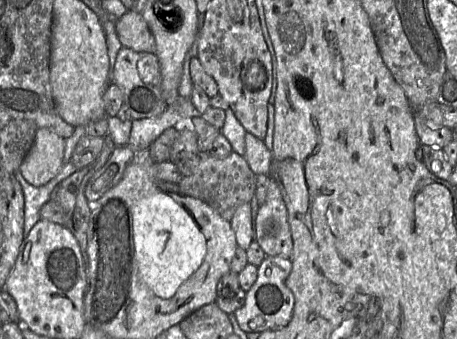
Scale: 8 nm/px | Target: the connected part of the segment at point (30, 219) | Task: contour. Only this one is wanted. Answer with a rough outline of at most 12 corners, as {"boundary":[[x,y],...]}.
{"boundary":[[16,171],[24,196],[24,238],[59,184],[35,187]]}

